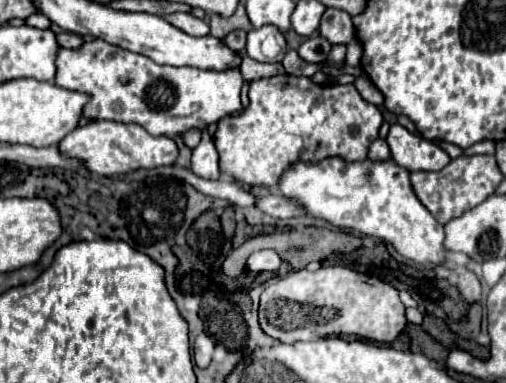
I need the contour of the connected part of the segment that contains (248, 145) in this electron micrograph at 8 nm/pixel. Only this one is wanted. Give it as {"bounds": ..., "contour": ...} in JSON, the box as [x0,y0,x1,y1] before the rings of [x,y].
{"bounds":[214,75,382,187],"contour":[[[274,75],[266,79],[250,81],[250,105],[246,111],[242,111],[238,117],[224,117],[218,123],[218,129],[214,133],[214,145],[220,153],[220,169],[222,173],[230,175],[232,179],[246,179],[246,183],[266,183],[266,187],[274,187],[274,179],[278,179],[278,171],[286,167],[286,163],[294,163],[294,159],[326,159],[326,155],[342,155],[342,159],[366,159],[370,143],[378,137],[378,129],[382,125],[382,113],[376,105],[364,101],[354,85],[316,85],[310,77],[294,77],[294,75]]]}

